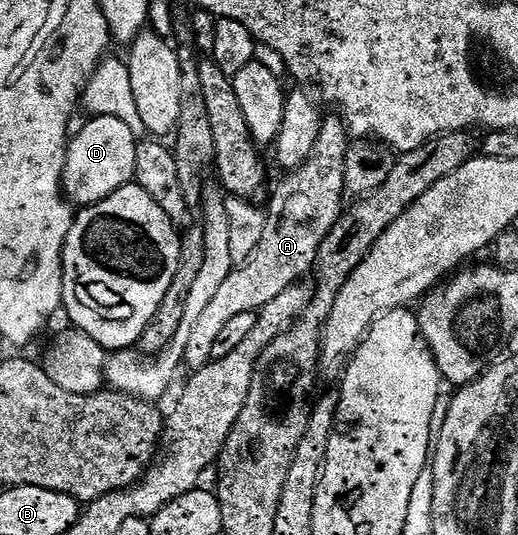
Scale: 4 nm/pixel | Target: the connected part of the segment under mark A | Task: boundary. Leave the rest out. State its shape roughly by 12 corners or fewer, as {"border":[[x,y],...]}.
{"border":[[349,134],[317,143],[265,205],[261,243],[185,334],[183,365],[213,360],[229,319],[312,272],[345,208]]}

